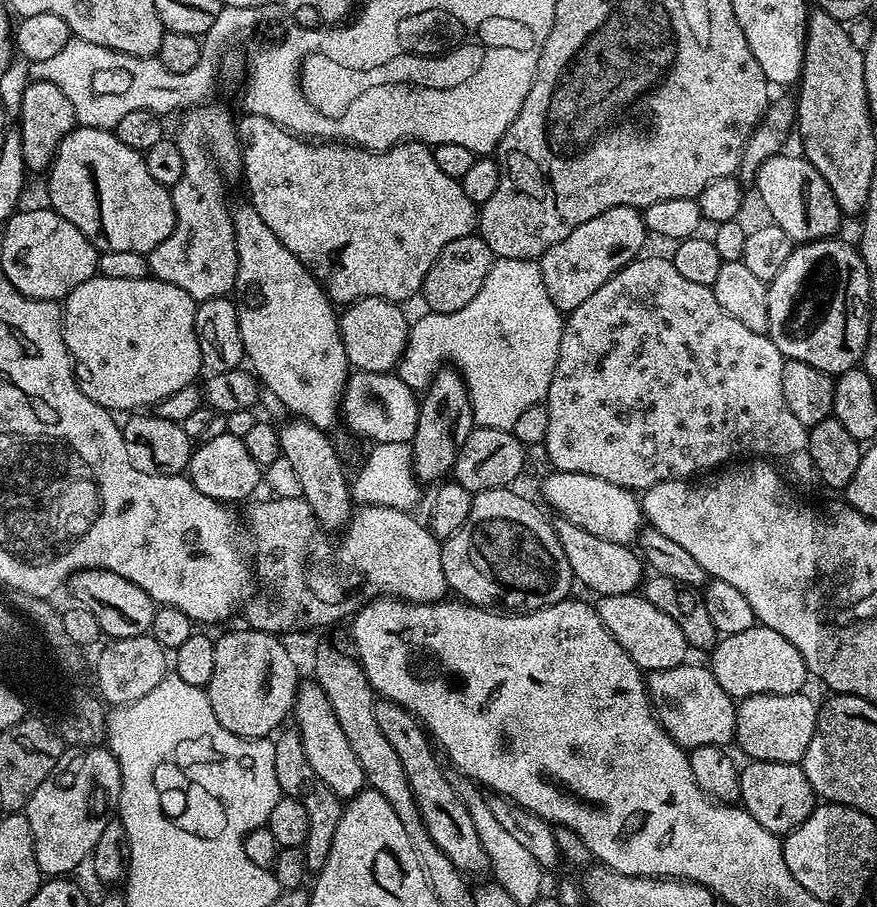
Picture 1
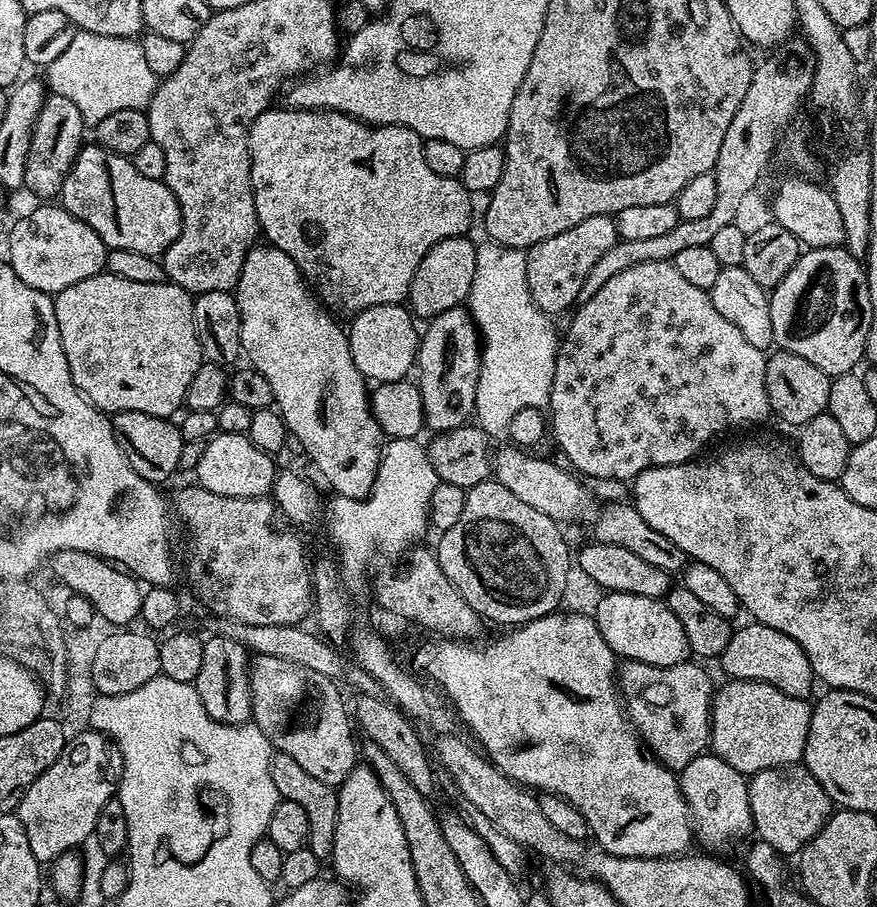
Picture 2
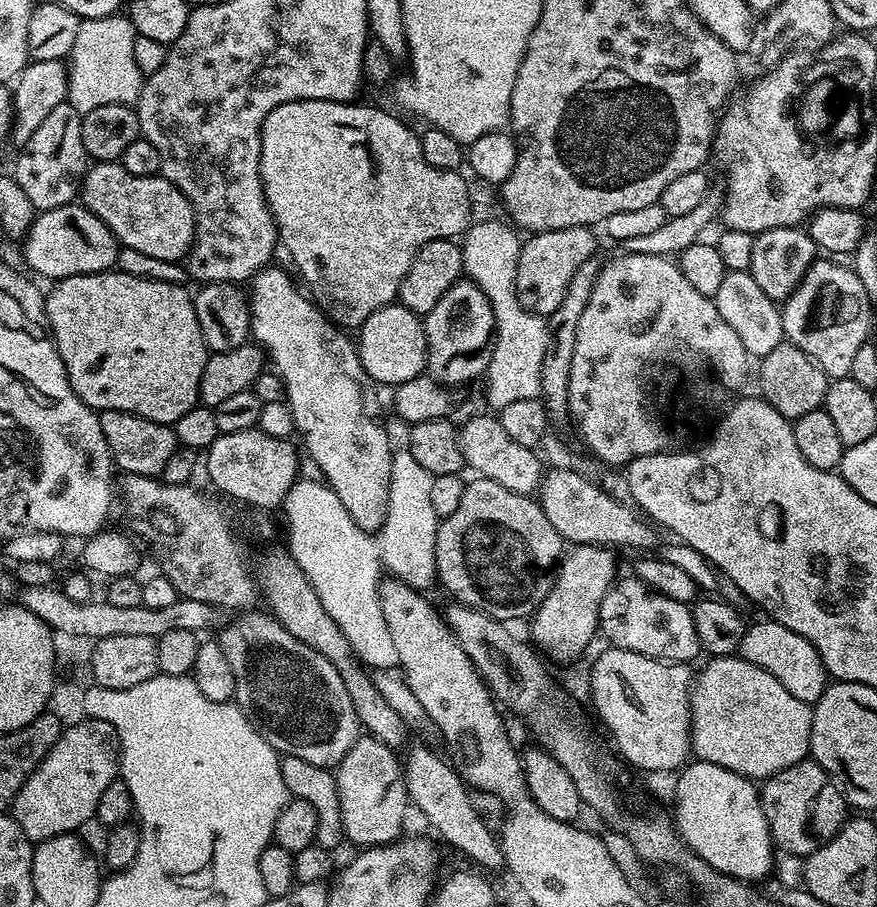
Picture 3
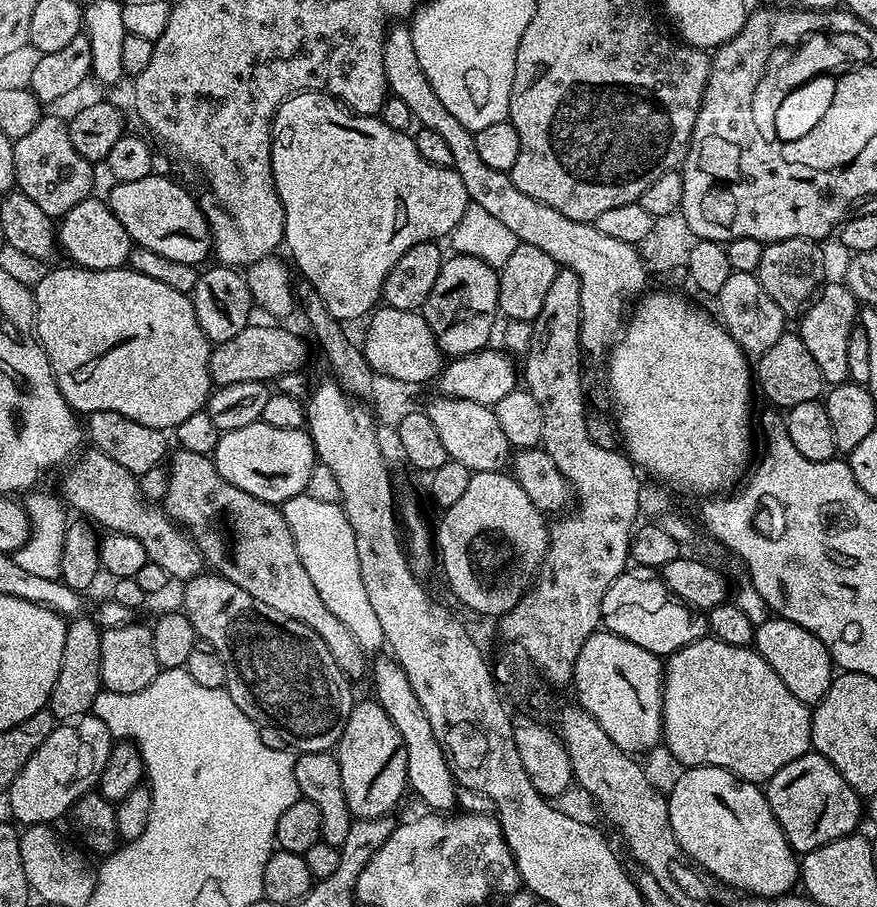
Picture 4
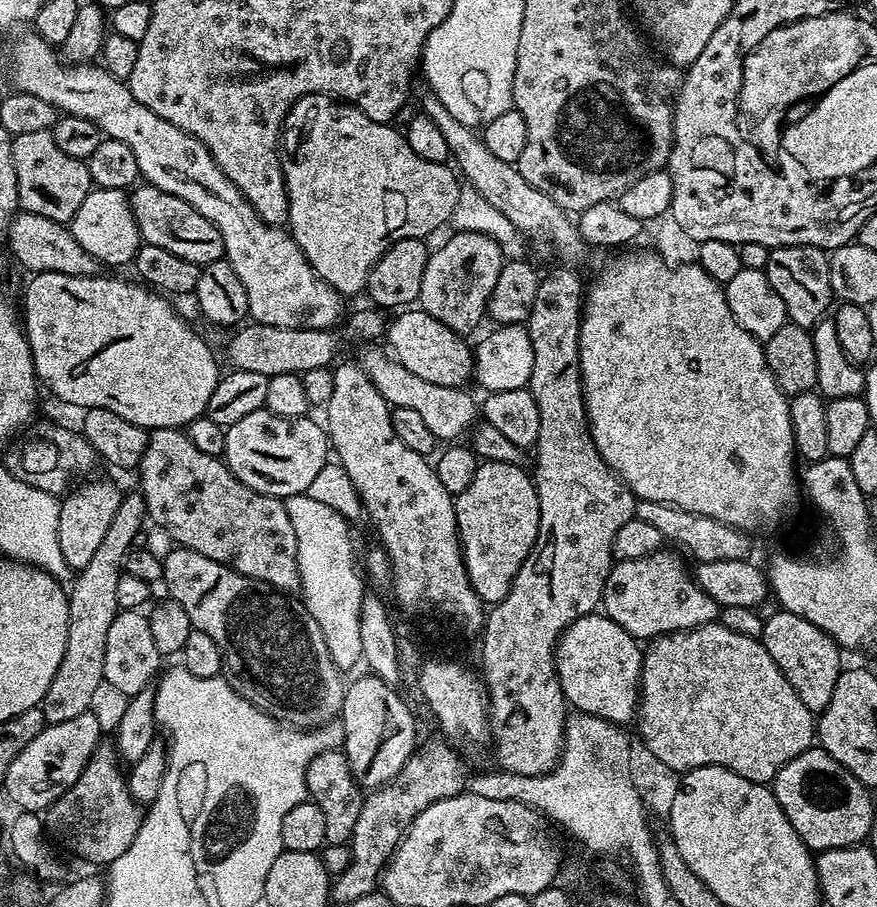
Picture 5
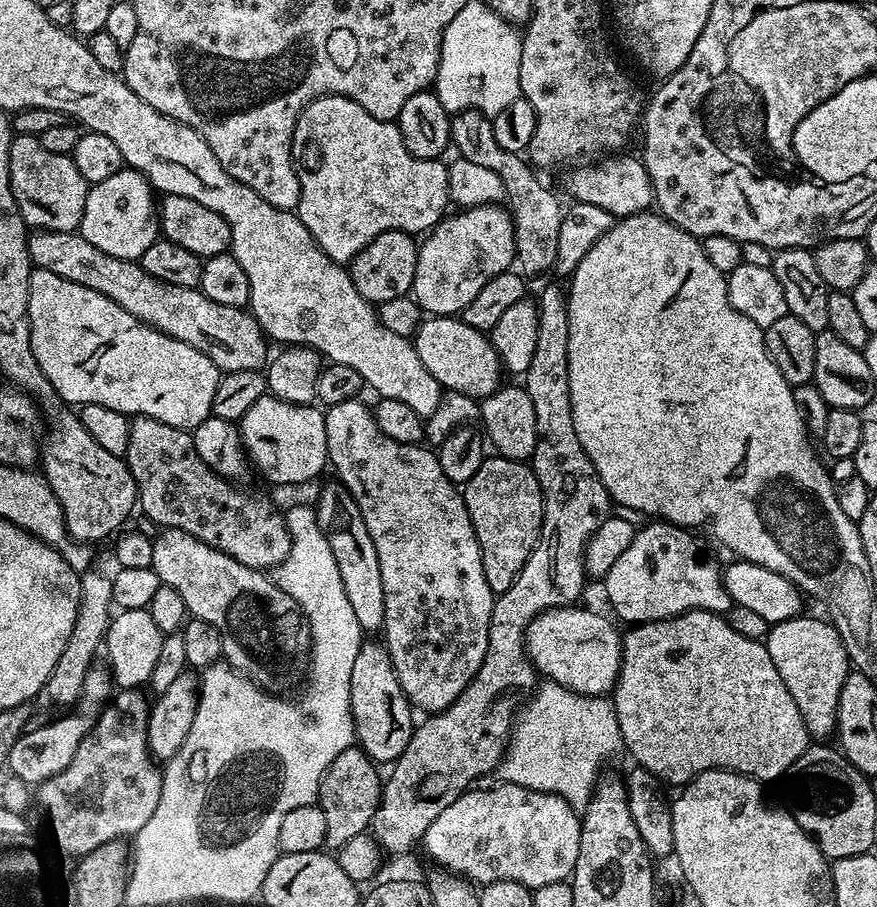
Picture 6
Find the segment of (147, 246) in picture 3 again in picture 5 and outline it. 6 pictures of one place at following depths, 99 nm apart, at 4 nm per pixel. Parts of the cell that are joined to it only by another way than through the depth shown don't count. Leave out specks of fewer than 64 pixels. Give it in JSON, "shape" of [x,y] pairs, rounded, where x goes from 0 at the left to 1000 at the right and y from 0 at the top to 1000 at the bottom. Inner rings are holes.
{"shape":[[[168,201],[161,202],[149,213],[148,219],[163,268],[185,271],[185,276],[194,276],[194,280],[203,280],[203,284],[212,284],[212,289],[229,293],[257,286],[255,268],[253,258],[249,258],[249,249],[244,249],[239,240],[230,240],[230,236],[221,232],[217,223],[208,223],[208,218],[198,218],[198,214],[189,214]]]}

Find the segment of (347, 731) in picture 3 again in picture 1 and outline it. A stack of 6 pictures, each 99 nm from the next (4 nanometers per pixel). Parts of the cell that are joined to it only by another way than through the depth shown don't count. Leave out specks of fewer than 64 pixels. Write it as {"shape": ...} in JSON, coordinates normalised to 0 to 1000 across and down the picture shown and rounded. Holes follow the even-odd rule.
{"shape":[[[359,752],[343,753],[338,761],[338,779],[335,782],[336,806],[344,814],[344,825],[349,827],[349,837],[353,840],[353,849],[358,849],[361,861],[369,864],[383,878],[400,880],[416,872],[417,861],[413,853],[413,845],[408,845],[408,836],[404,836],[404,826],[390,800],[385,800],[385,791],[381,788],[381,778],[376,778],[376,770]]]}

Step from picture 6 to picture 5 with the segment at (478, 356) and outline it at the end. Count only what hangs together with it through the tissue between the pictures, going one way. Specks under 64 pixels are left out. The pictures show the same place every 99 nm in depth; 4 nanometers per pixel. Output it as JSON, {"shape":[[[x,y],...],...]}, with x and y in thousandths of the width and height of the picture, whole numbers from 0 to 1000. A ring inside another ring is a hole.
{"shape":[[[461,342],[455,345],[452,354],[449,352],[441,358],[440,376],[446,391],[468,412],[477,412],[477,417],[482,417],[486,421],[495,421],[495,426],[505,428],[529,428],[532,419],[537,420],[540,415],[540,384],[532,379],[530,372],[526,367],[513,364],[499,351],[495,351],[490,345],[482,342]]]}

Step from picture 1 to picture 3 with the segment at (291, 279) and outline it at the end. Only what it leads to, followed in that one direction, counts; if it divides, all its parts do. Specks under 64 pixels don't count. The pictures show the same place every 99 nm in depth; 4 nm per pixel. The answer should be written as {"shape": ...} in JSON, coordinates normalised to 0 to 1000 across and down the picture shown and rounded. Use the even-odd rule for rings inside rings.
{"shape":[[[314,293],[298,295],[287,305],[287,322],[285,318],[283,333],[287,347],[285,370],[301,385],[309,405],[322,417],[326,444],[338,466],[338,476],[347,484],[347,494],[351,497],[352,505],[365,515],[364,524],[381,540],[381,545],[385,545],[385,553],[395,558],[395,567],[408,576],[410,583],[428,589],[442,570],[442,555],[449,533],[449,494],[448,491],[442,491],[442,476],[433,464],[433,441],[429,438],[431,428],[413,404],[407,380],[397,376],[398,367],[380,357],[348,323],[347,327],[338,319],[339,310],[334,309]]]}

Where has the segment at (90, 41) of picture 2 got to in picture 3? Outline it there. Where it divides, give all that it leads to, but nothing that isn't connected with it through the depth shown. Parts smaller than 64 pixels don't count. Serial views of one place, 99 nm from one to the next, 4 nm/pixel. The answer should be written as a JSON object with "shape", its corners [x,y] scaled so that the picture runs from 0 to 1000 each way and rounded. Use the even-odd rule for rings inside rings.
{"shape":[[[133,15],[121,20],[92,22],[89,39],[84,42],[82,58],[75,63],[78,72],[78,108],[92,126],[112,117],[127,115],[154,116],[165,85],[153,68],[153,46],[156,37],[145,17]]]}

